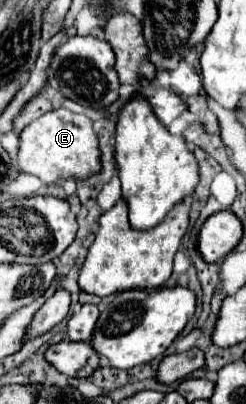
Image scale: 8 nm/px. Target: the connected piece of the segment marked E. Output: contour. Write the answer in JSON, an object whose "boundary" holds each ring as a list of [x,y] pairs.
{"boundary":[[[67,108],[51,110],[33,124],[25,126],[19,136],[17,158],[23,172],[39,176],[45,184],[59,184],[67,178],[87,180],[101,172],[101,150],[91,118],[85,114],[75,114]]]}

